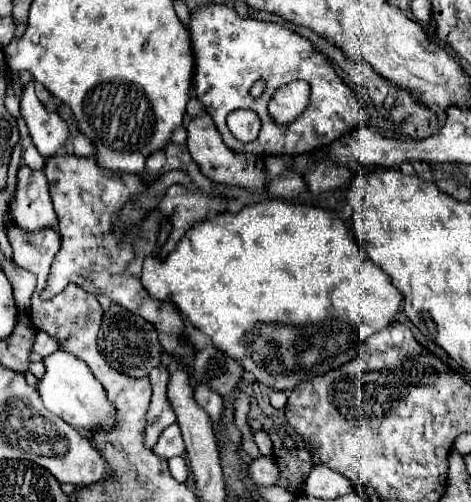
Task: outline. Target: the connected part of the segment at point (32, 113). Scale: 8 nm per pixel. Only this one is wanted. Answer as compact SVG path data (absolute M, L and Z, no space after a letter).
M29 82L23 88L21 116L25 118L25 122L29 126L31 140L33 140L33 144L41 156L51 158L63 148L63 144L69 136L69 128L57 112L47 112L43 108L39 98L35 96L33 82Z

